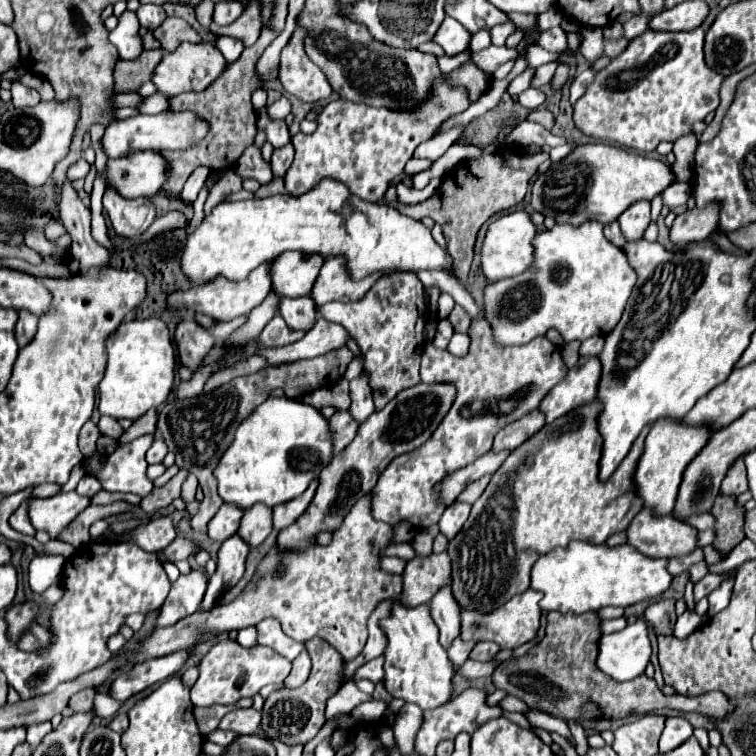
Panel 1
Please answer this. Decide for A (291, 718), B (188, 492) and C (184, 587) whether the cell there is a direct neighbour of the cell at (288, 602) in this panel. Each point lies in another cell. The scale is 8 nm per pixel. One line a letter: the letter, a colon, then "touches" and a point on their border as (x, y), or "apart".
A: touches (329, 644)
B: apart
C: touches (178, 620)

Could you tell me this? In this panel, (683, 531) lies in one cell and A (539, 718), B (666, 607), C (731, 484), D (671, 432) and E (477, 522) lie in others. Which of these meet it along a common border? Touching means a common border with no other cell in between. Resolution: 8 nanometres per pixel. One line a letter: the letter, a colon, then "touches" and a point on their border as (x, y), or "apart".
A: apart
B: apart
C: apart
D: touches (654, 513)
E: touches (632, 518)

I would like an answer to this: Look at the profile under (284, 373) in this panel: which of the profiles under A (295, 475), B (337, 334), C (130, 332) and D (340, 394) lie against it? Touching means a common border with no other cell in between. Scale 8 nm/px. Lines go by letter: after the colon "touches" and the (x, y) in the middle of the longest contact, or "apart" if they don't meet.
A: touches (229, 445)
B: touches (307, 358)
C: touches (166, 400)
D: touches (326, 386)

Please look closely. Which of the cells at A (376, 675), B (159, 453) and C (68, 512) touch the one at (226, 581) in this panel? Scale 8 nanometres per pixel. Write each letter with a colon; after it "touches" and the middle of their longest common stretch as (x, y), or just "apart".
A: apart
B: apart
C: apart

